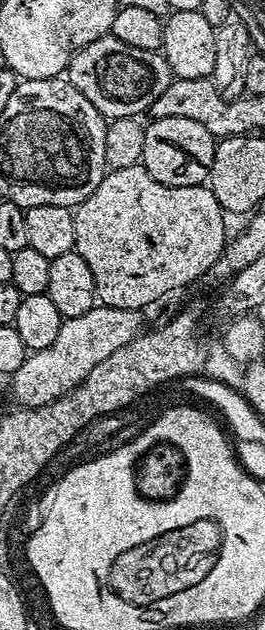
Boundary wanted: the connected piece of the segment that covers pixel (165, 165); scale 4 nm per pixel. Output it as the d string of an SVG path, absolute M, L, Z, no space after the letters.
M157 118L146 122L143 168L169 187L201 185L208 180L214 163L217 138L197 119Z

